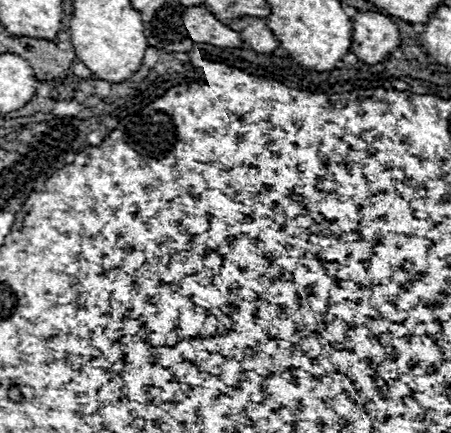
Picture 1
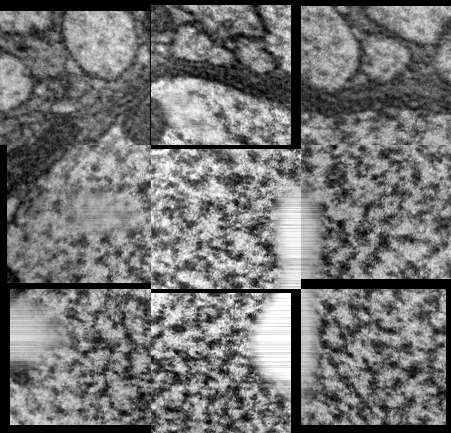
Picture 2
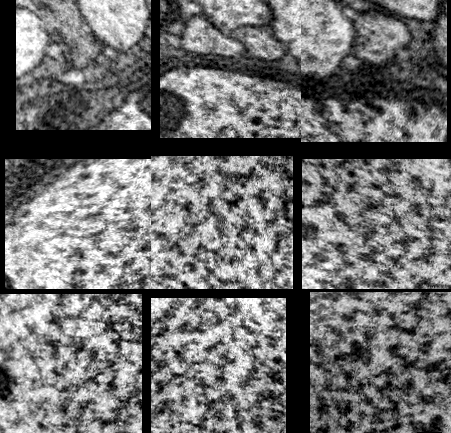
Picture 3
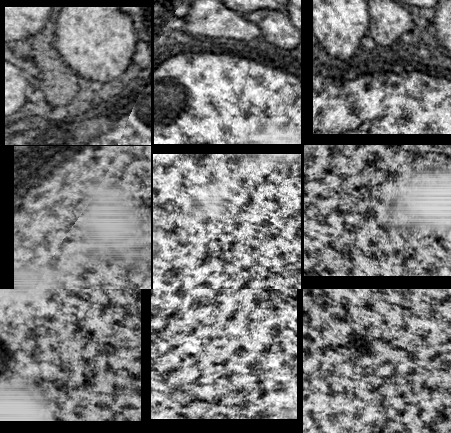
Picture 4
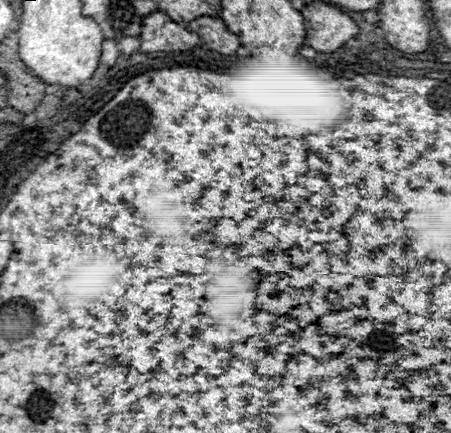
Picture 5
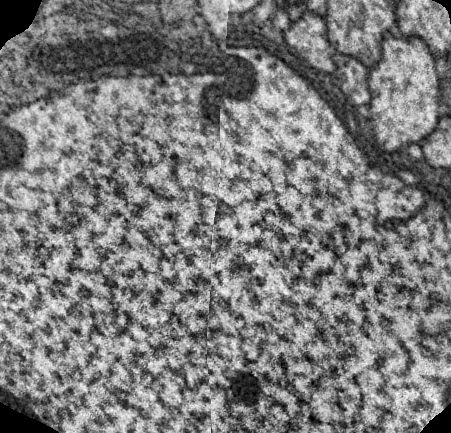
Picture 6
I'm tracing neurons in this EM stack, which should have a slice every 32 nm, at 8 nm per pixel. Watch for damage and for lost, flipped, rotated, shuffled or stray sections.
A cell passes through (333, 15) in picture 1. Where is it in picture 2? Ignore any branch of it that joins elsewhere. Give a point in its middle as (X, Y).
(314, 37)

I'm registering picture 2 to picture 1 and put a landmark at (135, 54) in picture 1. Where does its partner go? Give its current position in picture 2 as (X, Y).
(129, 53)

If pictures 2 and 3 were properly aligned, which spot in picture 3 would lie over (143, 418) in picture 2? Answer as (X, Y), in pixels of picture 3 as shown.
(126, 428)

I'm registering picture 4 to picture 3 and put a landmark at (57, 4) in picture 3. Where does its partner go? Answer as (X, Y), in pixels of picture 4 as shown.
(39, 54)

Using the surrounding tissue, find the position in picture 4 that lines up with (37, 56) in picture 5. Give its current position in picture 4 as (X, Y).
(70, 46)

